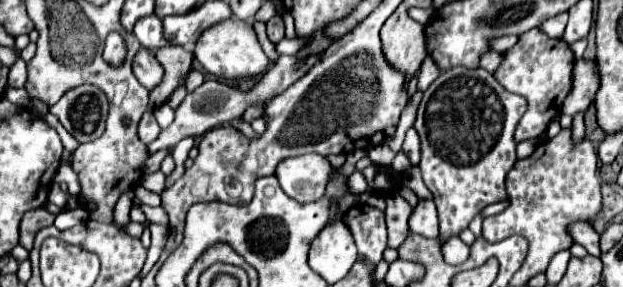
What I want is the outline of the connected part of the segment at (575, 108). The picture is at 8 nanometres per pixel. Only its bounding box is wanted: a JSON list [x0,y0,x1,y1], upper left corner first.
[562,59,600,115]

